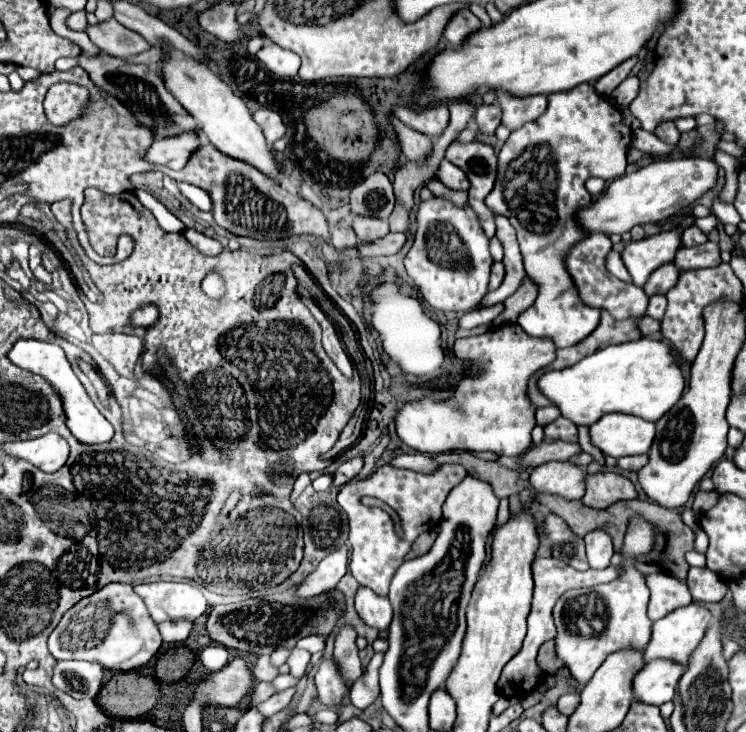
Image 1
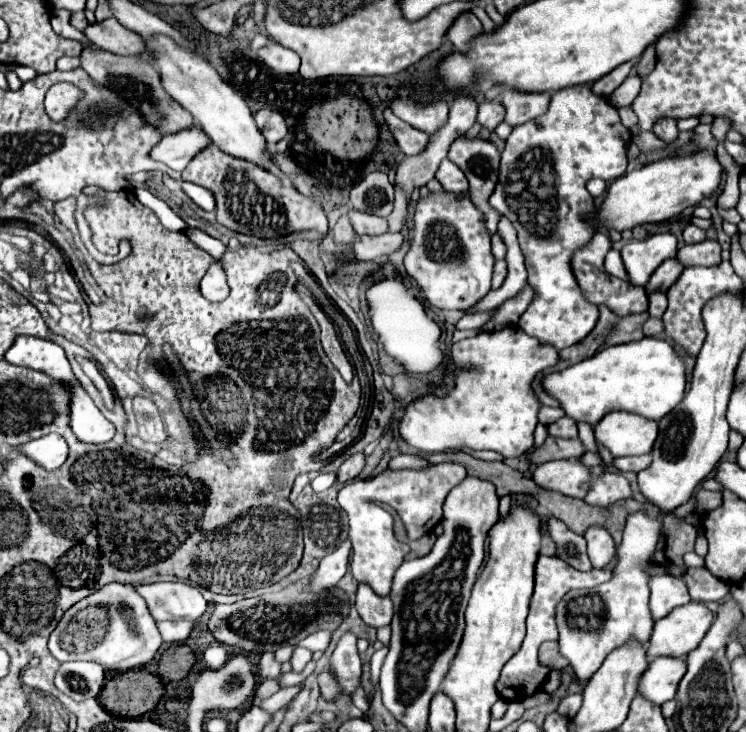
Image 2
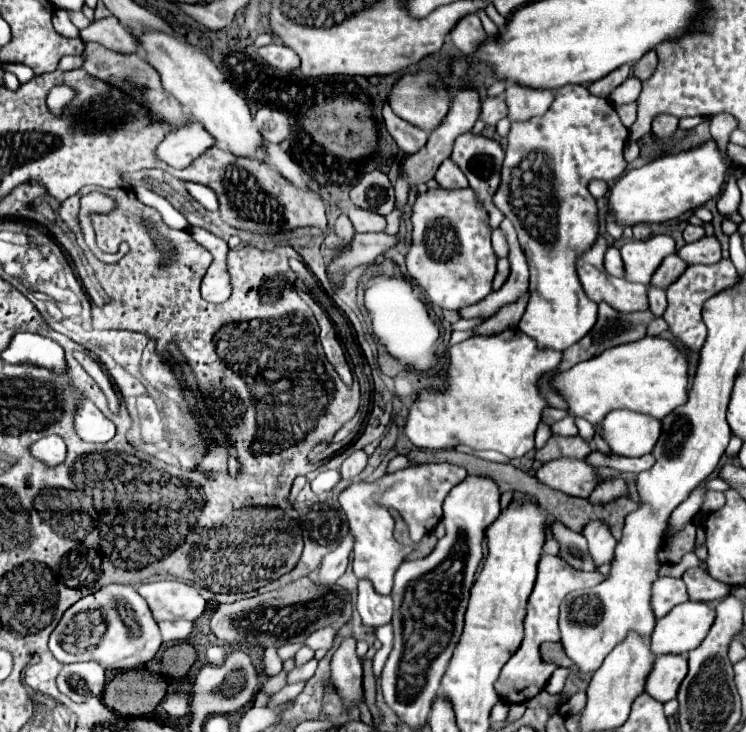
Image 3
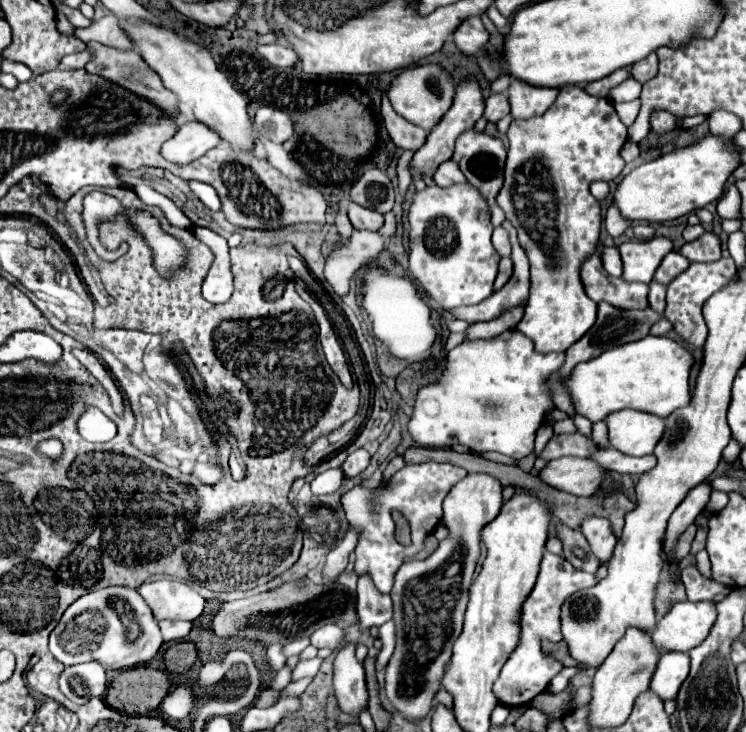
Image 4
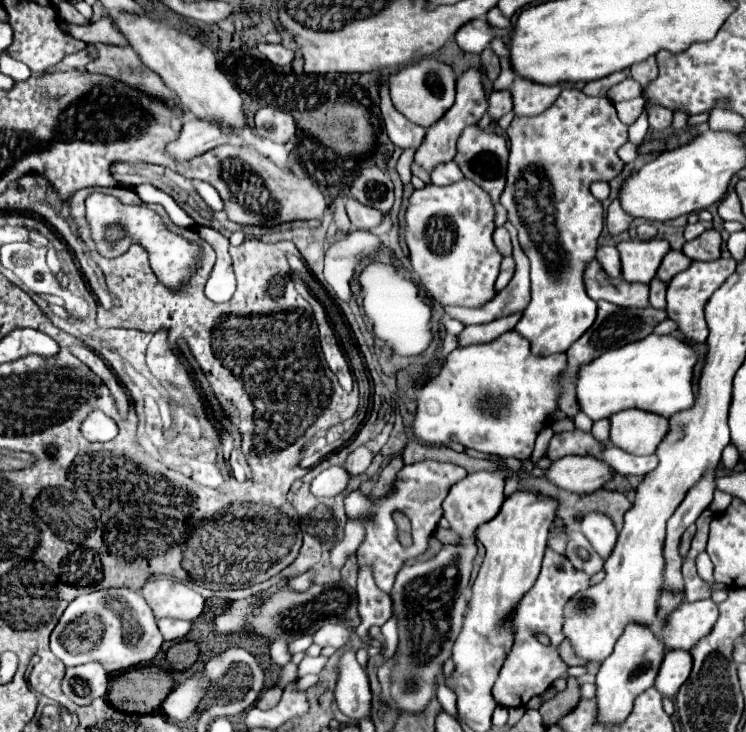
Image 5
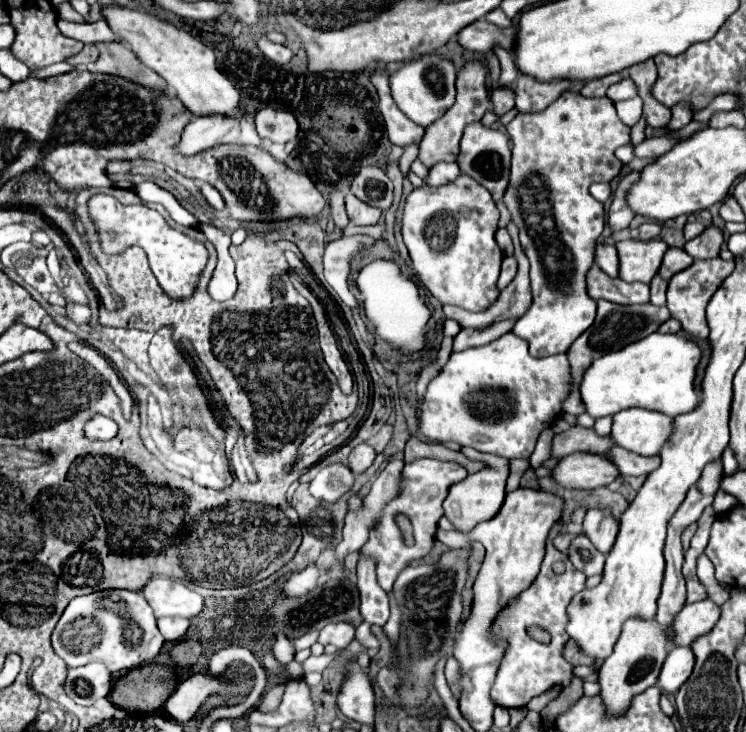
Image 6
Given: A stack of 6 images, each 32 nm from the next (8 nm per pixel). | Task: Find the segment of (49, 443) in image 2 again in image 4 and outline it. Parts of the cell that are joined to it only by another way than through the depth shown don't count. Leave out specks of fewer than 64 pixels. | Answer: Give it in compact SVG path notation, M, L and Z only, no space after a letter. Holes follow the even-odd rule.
M46 440L38 446L38 452L42 452L50 460L56 460L62 454L62 444L58 440Z

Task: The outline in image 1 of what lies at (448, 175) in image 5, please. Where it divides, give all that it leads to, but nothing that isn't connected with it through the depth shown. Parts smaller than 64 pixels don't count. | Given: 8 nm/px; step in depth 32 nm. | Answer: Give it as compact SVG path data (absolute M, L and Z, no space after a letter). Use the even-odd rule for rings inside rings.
M442 160L436 178L438 178L446 188L450 188L450 190L464 190L464 192L466 192L466 190L470 188L466 174L464 174L458 166L454 166L452 162L448 162L448 160Z

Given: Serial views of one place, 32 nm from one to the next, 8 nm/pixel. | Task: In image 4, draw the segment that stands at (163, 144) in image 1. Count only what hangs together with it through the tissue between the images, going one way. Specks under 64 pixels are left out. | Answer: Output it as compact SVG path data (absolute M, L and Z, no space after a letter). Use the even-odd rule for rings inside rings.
M190 120L182 124L178 134L162 146L162 156L174 164L188 164L220 142L220 136L212 128L208 130L202 122Z

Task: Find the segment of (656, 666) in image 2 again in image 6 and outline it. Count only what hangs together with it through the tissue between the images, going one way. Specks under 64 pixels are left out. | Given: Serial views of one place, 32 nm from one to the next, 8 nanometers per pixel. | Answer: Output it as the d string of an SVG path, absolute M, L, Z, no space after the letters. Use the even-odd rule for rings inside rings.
M684 646L672 648L668 654L668 660L664 662L664 668L660 672L660 680L656 686L662 692L678 692L678 688L690 678L694 664L696 664L696 656L692 648L684 648Z

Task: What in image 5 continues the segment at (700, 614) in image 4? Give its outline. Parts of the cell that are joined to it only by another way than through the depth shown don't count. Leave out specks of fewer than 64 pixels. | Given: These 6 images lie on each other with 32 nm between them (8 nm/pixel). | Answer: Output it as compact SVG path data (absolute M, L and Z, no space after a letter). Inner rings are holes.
M710 598L700 602L684 602L658 630L660 640L664 640L668 648L690 650L700 638L704 638L712 630L716 620L718 606Z

